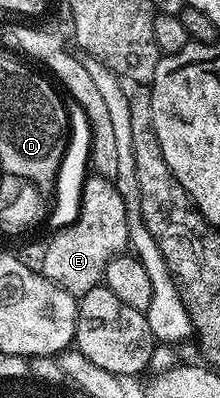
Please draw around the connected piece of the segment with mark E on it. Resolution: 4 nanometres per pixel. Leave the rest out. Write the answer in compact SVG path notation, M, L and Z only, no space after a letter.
M97 175L87 176L82 185L82 202L78 217L72 224L57 230L53 236L54 238L46 241L47 250L42 271L48 280L75 295L87 293L92 291L92 287L103 284L108 263L119 256L128 245L128 219L124 219L124 199L120 191L116 191L113 180Z

